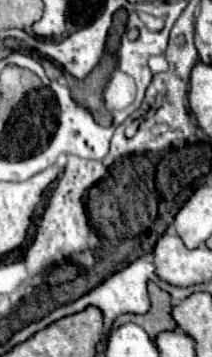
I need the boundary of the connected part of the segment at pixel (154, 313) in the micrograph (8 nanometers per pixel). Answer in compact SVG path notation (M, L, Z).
M149 281L149 299L151 299L151 309L145 315L125 313L115 319L115 325L133 321L133 323L141 325L149 333L149 337L157 337L163 331L173 331L177 327L177 323L171 317L171 295Z

